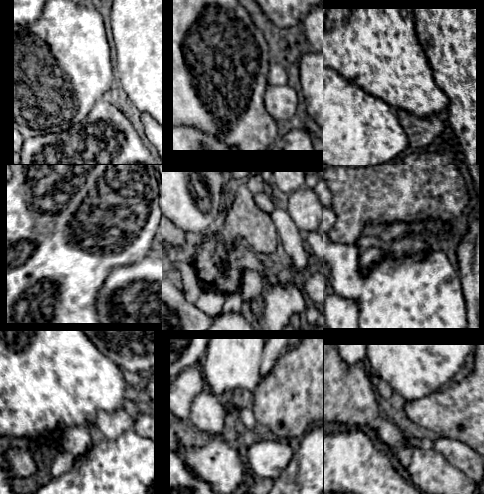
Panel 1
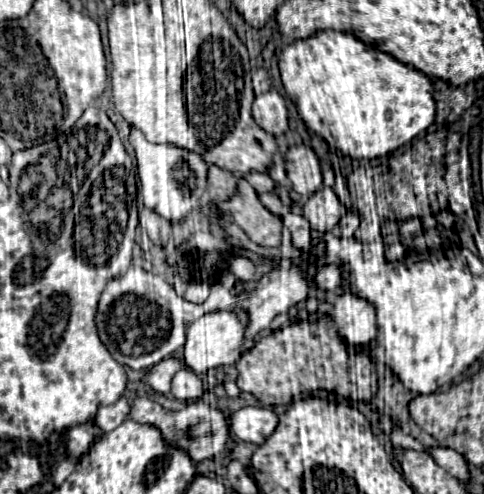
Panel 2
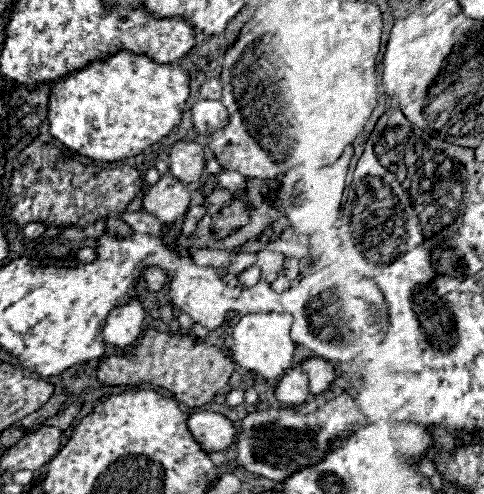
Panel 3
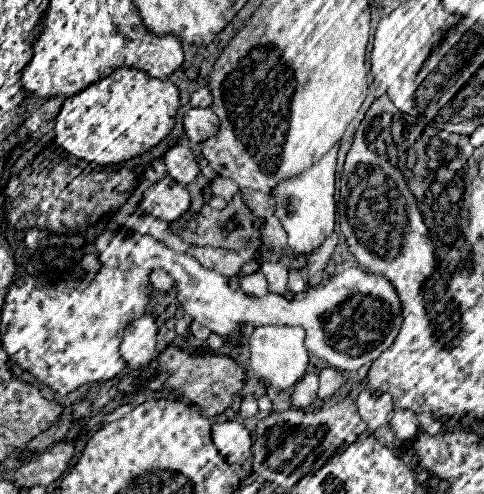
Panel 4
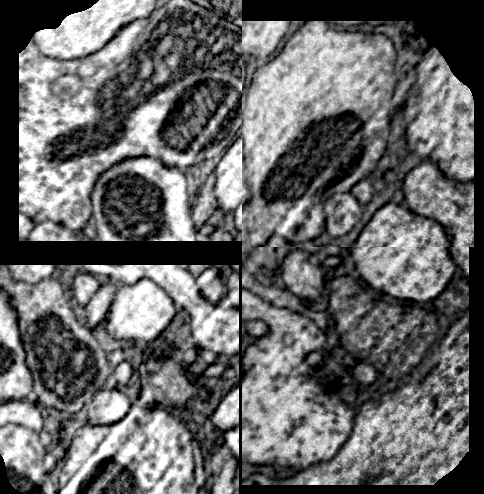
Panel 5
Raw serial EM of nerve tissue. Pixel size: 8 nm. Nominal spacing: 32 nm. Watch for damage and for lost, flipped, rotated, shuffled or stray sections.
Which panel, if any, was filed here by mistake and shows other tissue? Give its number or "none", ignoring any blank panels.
none

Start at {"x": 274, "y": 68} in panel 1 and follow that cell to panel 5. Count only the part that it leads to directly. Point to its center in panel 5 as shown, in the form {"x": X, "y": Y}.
{"x": 363, "y": 192}

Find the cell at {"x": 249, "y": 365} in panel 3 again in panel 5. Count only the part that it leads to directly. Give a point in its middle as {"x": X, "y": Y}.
{"x": 142, "y": 312}

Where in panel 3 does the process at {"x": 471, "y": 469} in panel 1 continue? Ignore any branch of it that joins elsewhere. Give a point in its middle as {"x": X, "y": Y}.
{"x": 9, "y": 437}

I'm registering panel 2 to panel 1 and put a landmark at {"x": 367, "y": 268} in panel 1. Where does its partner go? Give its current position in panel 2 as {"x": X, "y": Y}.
{"x": 390, "y": 265}

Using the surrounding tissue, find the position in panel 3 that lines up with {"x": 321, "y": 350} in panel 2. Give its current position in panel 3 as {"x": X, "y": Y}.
{"x": 150, "y": 352}

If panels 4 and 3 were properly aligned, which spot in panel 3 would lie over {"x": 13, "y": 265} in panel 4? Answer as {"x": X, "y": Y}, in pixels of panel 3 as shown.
{"x": 7, "y": 252}

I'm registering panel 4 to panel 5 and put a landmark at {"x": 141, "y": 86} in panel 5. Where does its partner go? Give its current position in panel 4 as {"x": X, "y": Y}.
{"x": 439, "y": 231}

